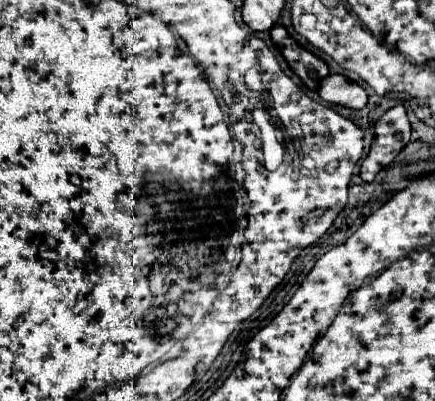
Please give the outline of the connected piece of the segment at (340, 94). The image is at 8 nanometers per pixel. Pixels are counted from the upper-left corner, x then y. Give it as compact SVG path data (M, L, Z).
M336 73L324 77L318 93L324 101L350 107L350 109L362 109L368 101L366 91L358 83L346 79L344 75L336 75Z

